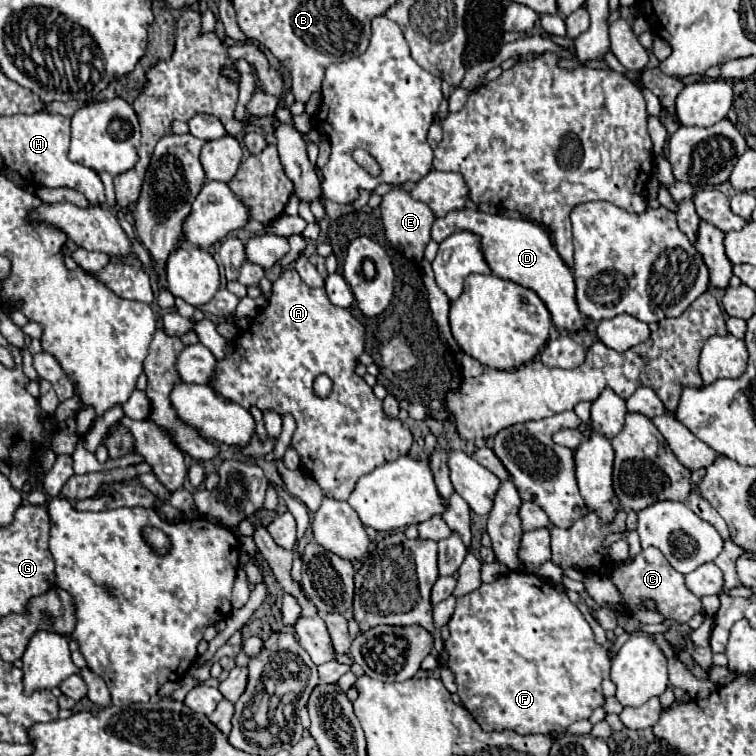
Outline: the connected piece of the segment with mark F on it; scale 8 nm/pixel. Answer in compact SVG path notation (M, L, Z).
M507 572L507 574L499 576L495 582L481 584L477 590L469 592L465 596L459 596L457 604L455 604L455 612L451 614L451 618L447 622L447 628L449 628L449 640L445 640L445 648L449 652L449 668L455 674L459 694L463 696L463 706L473 714L477 724L481 724L481 728L485 728L485 730L497 730L497 732L513 730L517 734L551 734L551 732L563 734L569 724L589 718L591 712L595 708L599 708L605 700L605 696L601 692L601 682L605 676L609 676L609 666L611 666L611 660L609 660L605 648L595 642L591 626L585 622L579 608L567 598L567 594L557 592L553 586L549 586L545 580L541 580L535 574Z

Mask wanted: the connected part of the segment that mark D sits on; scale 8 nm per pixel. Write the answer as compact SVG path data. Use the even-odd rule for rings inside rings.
M455 210L449 212L445 218L437 218L431 230L431 236L435 242L443 242L447 236L459 230L469 230L481 236L481 250L485 254L487 264L491 266L493 274L505 280L513 280L529 290L533 290L547 310L551 312L553 324L559 330L567 332L579 332L587 330L589 318L579 312L577 300L575 300L575 282L571 268L563 262L563 258L557 254L551 236L545 228L539 224L533 224L529 220L515 220L505 218L497 214L485 214L481 210Z

